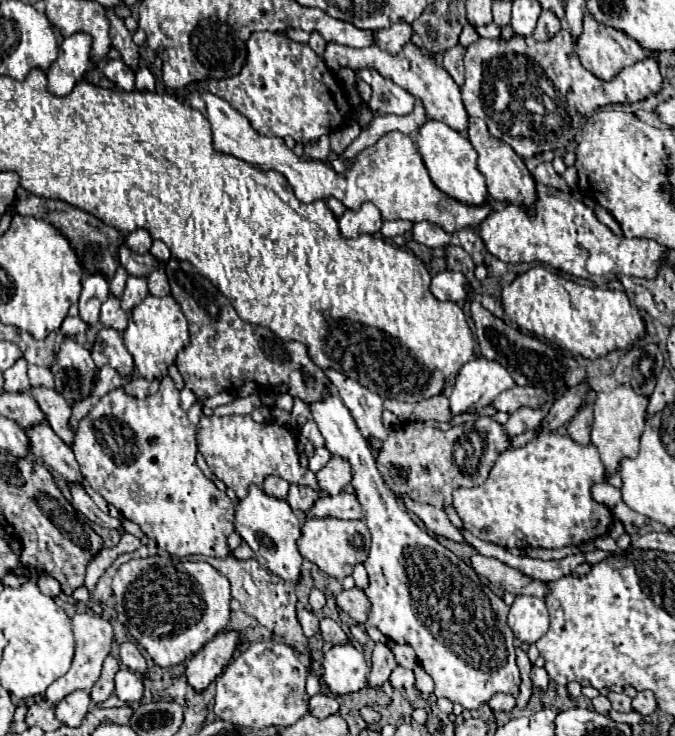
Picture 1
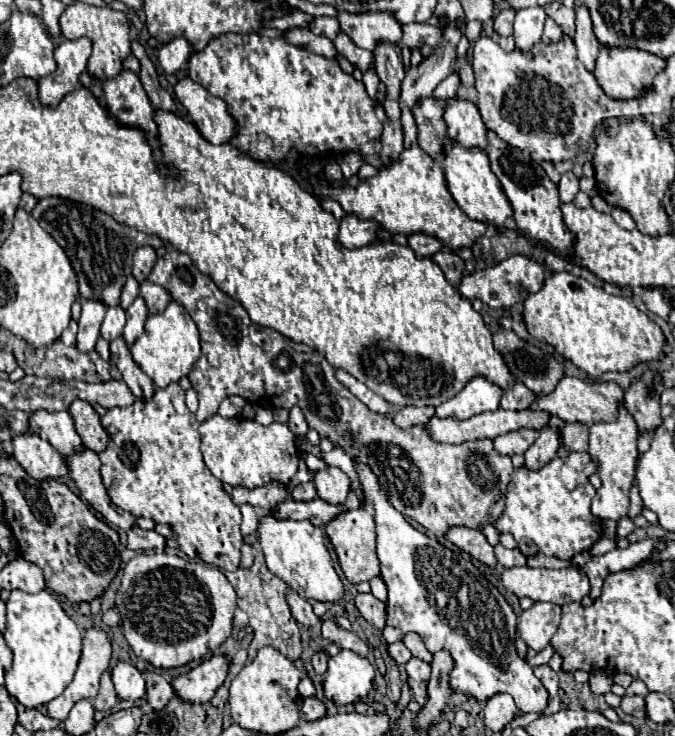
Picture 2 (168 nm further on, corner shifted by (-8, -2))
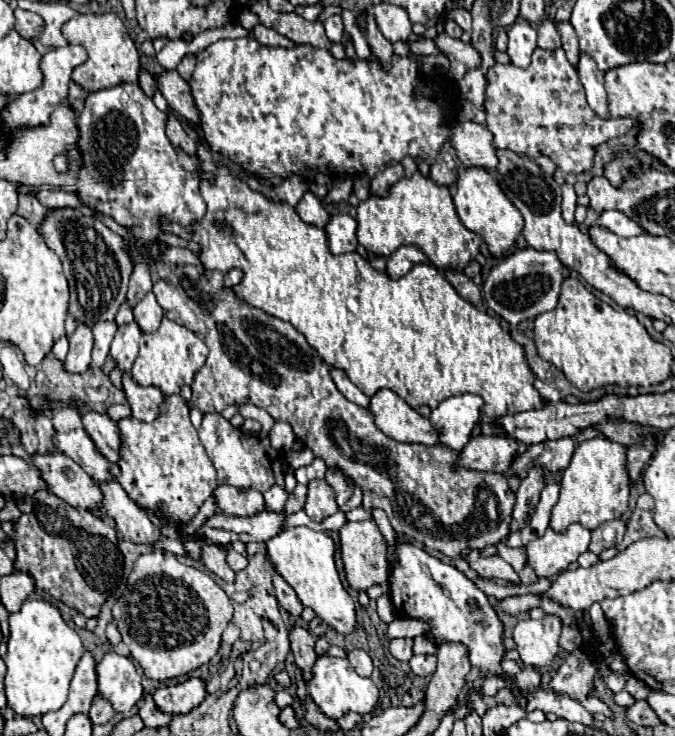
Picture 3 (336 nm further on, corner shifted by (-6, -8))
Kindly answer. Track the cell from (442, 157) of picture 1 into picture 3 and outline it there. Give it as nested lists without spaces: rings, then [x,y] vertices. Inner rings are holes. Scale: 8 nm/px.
[[[468,168],[464,174],[458,176],[454,206],[456,206],[456,212],[462,220],[462,224],[468,230],[472,230],[484,238],[484,242],[488,244],[488,250],[494,258],[502,258],[504,252],[508,252],[516,244],[516,238],[520,236],[520,232],[524,228],[522,214],[506,198],[506,194],[500,190],[500,186],[492,178],[492,174],[484,168]]]

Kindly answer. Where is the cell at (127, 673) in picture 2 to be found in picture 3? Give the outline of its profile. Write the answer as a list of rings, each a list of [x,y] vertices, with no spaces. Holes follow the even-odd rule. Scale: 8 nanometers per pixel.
[[[106,652],[96,664],[98,696],[108,700],[116,712],[130,712],[142,696],[140,674],[128,656]]]

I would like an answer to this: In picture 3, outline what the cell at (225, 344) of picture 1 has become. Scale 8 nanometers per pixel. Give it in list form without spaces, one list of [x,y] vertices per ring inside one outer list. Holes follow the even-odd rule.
[[[176,266],[166,278],[160,278],[154,284],[154,294],[164,310],[164,316],[190,328],[198,338],[204,340],[210,350],[206,364],[200,368],[192,382],[192,404],[202,414],[222,412],[226,406],[232,404],[256,404],[258,408],[264,408],[276,422],[288,422],[298,442],[310,448],[316,458],[322,458],[328,468],[340,470],[362,488],[362,506],[366,510],[380,508],[386,512],[392,528],[400,538],[416,540],[422,546],[438,550],[448,558],[462,558],[472,550],[502,542],[508,536],[510,512],[514,508],[514,492],[510,504],[510,488],[506,476],[454,468],[454,460],[458,460],[460,452],[454,452],[440,444],[424,446],[396,442],[374,428],[370,412],[346,400],[342,392],[338,392],[336,384],[330,378],[330,366],[290,322],[274,318],[236,296],[232,286],[240,284],[242,276],[244,272],[234,268],[232,272],[228,272],[226,282],[226,274],[218,270],[208,270],[204,266]]]

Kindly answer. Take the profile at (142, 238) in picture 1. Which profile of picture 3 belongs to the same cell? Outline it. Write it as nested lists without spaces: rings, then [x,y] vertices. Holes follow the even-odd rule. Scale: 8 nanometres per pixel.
[[[136,264],[134,272],[130,276],[130,288],[126,294],[126,302],[134,308],[144,298],[144,294],[148,294],[150,290],[152,290],[152,274],[150,274],[148,266]]]

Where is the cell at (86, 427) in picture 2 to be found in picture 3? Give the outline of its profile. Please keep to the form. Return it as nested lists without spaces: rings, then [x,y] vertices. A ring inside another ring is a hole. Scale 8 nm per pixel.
[[[88,412],[84,418],[84,428],[90,434],[90,438],[94,440],[96,448],[110,460],[110,462],[118,462],[120,460],[120,430],[118,430],[118,422],[110,420],[106,414],[96,414],[96,412]]]

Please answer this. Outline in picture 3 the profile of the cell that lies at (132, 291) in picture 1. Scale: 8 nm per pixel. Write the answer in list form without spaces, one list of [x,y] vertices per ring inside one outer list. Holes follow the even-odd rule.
[[[136,322],[124,324],[116,330],[116,336],[114,336],[114,342],[112,342],[112,348],[110,348],[110,356],[114,358],[116,366],[122,372],[130,372],[130,368],[132,368],[136,356],[138,356],[140,336],[142,336],[142,332],[140,332]]]

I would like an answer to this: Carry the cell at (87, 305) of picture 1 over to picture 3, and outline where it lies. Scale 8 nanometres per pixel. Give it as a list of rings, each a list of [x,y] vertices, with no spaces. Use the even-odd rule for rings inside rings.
[[[78,324],[76,332],[70,338],[70,352],[64,360],[64,368],[74,374],[82,374],[90,368],[90,352],[92,352],[94,336],[86,324]]]

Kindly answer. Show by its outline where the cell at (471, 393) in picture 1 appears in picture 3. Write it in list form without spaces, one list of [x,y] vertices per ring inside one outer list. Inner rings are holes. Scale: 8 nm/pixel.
[[[458,394],[440,402],[430,416],[432,426],[438,432],[438,442],[460,452],[480,420],[480,408],[482,398],[476,394]]]

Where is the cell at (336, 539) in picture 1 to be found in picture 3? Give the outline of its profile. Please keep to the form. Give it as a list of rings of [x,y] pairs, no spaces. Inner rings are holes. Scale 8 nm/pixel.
[[[374,520],[368,522],[348,522],[340,530],[340,548],[346,570],[346,580],[354,590],[368,590],[374,584],[382,584],[390,576],[390,562],[384,536],[380,534]]]

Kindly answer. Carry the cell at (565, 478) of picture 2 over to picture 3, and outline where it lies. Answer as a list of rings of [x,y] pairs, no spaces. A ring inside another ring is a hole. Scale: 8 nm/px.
[[[572,524],[564,534],[548,528],[546,536],[526,546],[528,564],[538,578],[552,578],[564,572],[570,562],[576,562],[576,558],[588,550],[588,544],[590,530],[582,528],[580,524]]]

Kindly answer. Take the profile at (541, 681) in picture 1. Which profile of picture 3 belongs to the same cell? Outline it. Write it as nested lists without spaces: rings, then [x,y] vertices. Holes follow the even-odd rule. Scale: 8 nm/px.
[[[524,668],[514,676],[514,684],[518,686],[538,686],[542,682],[542,674],[534,668]]]

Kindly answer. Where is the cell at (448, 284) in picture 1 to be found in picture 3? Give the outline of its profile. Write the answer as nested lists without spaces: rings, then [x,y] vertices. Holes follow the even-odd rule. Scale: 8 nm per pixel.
[[[524,248],[504,258],[502,262],[498,262],[498,266],[492,268],[490,276],[482,286],[482,294],[486,304],[508,324],[520,324],[524,320],[536,318],[542,312],[556,308],[560,284],[564,280],[564,270],[566,266],[560,262],[556,252]]]

